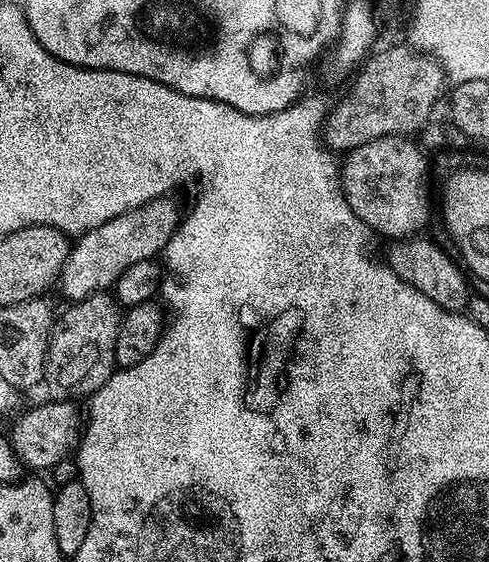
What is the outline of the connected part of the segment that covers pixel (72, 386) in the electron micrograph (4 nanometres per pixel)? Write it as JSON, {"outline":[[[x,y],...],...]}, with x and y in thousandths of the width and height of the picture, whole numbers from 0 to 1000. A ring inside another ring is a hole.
{"outline":[[[202,521],[145,537],[135,555],[117,562],[94,630],[92,687],[110,694],[119,714],[160,714],[166,703],[200,696],[233,665],[245,546],[231,523]]]}

